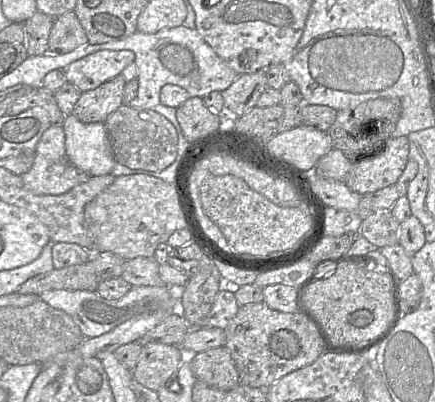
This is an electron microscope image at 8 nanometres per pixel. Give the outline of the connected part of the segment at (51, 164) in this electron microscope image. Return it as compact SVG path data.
M51 124L37 143L35 158L29 171L21 175L27 189L38 195L60 195L85 182L90 176L75 167L66 155L65 133L60 124Z

